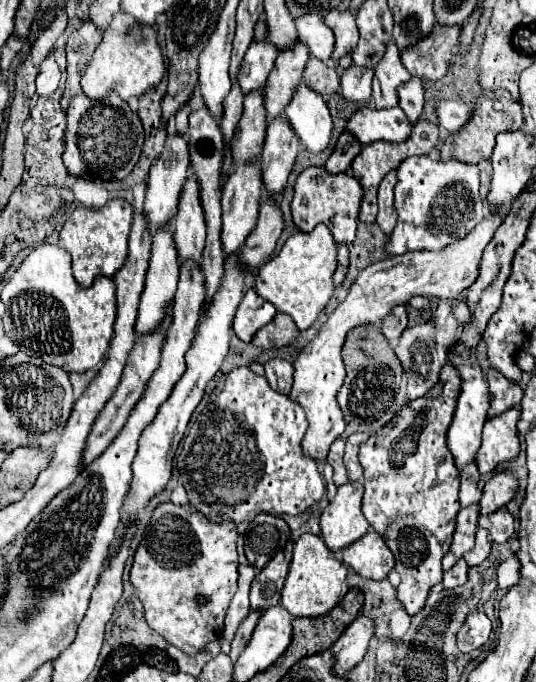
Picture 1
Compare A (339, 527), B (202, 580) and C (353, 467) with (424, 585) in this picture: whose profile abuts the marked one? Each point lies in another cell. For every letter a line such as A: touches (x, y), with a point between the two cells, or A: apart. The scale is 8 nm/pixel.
A: touches (361, 506)
B: apart
C: touches (358, 455)

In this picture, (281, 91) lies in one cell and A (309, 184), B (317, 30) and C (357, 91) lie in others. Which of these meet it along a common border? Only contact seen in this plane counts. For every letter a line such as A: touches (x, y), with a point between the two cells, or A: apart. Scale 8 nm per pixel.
A: apart
B: touches (306, 46)
C: apart

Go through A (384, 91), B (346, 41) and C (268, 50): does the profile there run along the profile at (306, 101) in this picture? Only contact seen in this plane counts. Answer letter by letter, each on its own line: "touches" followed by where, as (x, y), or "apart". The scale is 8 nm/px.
A: apart
B: apart
C: apart

